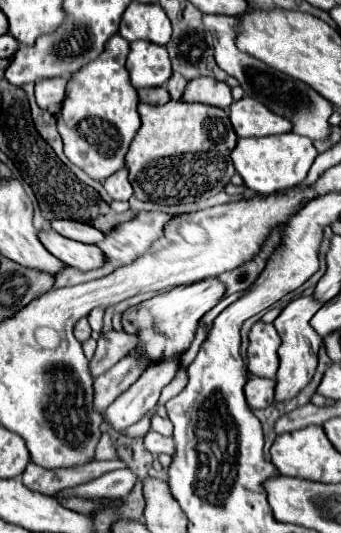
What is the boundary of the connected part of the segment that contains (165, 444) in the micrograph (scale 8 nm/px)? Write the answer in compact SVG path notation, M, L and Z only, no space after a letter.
M148 431L148 435L144 437L144 445L152 455L168 453L170 457L174 457L174 439L172 437L162 437L156 431Z

